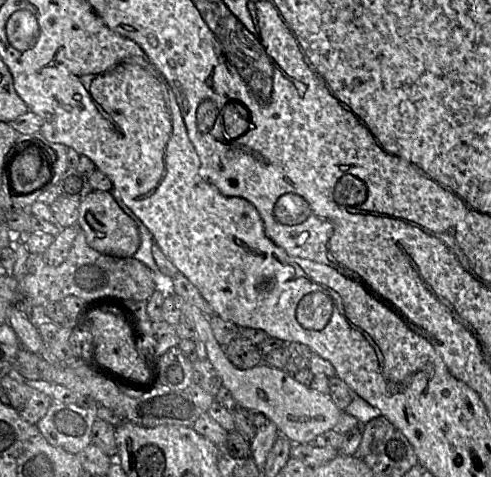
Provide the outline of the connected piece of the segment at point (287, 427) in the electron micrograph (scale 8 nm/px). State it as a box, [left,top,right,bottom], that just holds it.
[174,295,341,444]

